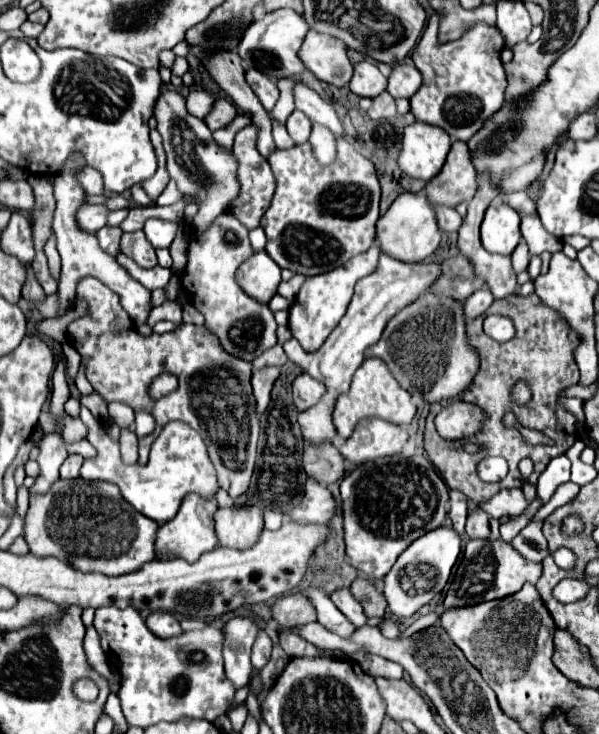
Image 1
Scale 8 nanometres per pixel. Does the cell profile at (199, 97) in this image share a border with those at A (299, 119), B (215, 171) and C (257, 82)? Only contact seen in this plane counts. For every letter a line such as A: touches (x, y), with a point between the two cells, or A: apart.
A: apart
B: touches (189, 112)
C: apart

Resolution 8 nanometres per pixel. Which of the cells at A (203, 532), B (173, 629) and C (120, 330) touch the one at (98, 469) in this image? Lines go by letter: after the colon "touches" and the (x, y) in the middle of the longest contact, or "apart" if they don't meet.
A: touches (182, 501)
B: apart
C: touches (201, 439)

